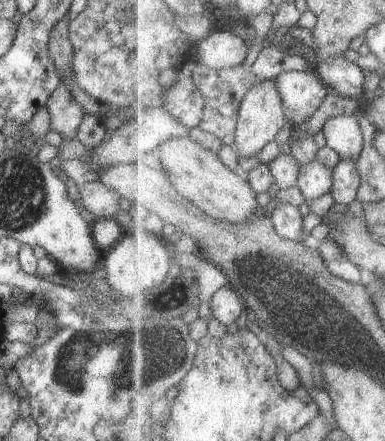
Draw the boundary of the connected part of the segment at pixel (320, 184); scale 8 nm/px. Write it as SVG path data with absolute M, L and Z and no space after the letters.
M316 160L302 166L299 188L308 201L322 198L333 191L335 186L335 170L328 168L324 162Z

